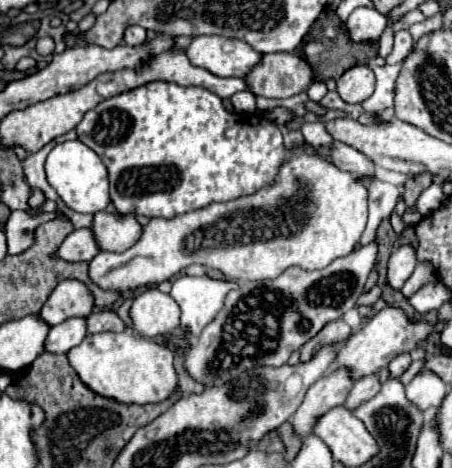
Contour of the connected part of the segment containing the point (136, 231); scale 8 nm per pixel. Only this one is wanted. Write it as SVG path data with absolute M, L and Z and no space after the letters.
M103 210L95 214L95 222L91 230L95 232L101 250L109 250L109 252L123 252L131 248L143 234L143 226L137 222L135 214L121 216Z

